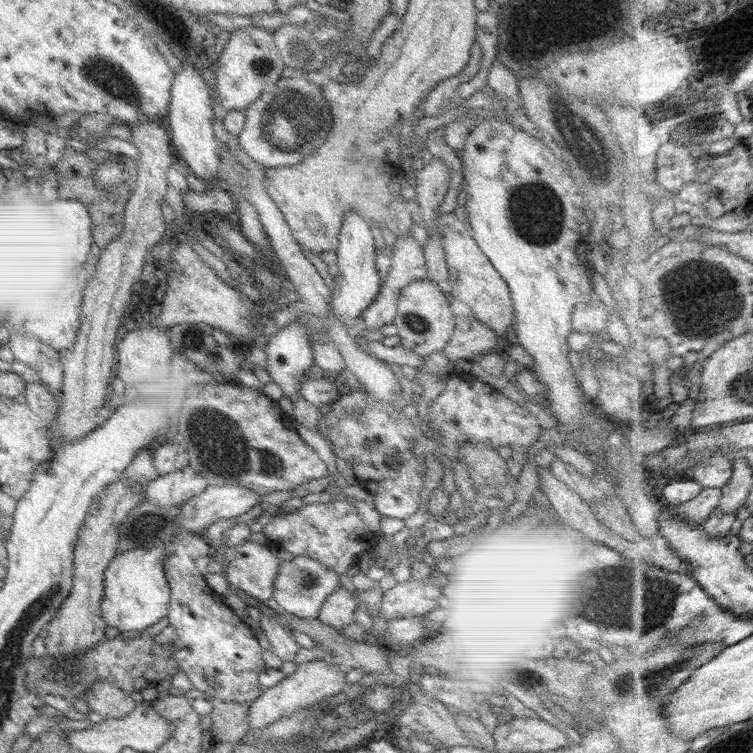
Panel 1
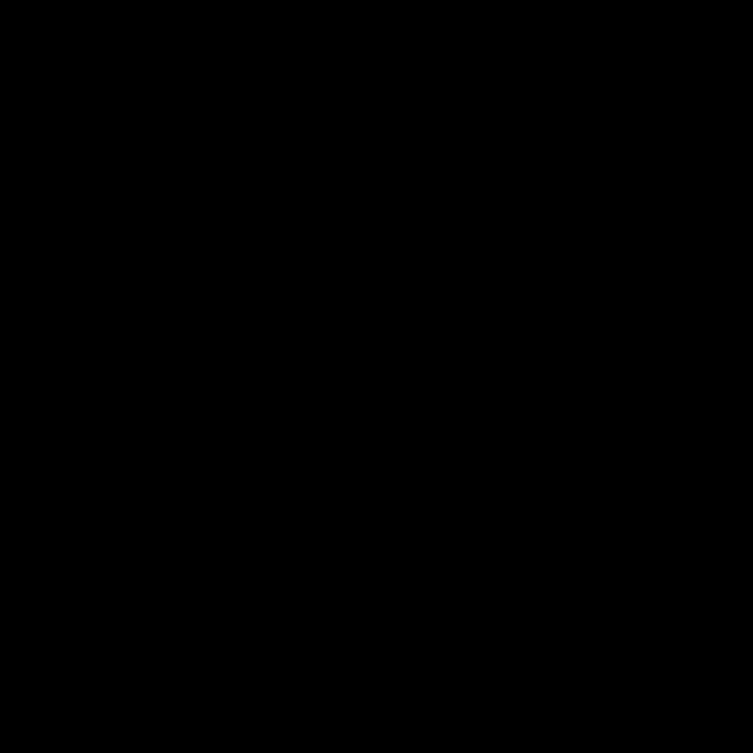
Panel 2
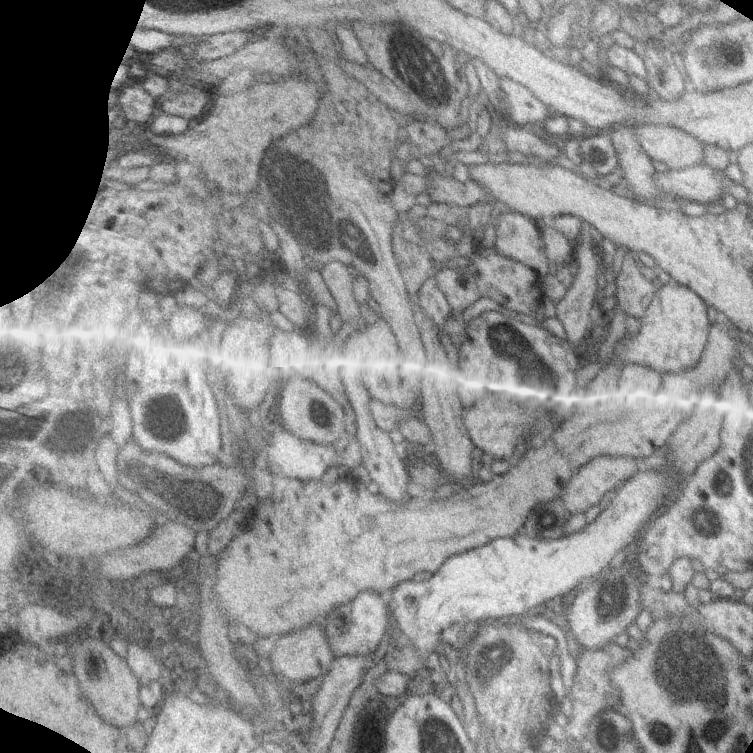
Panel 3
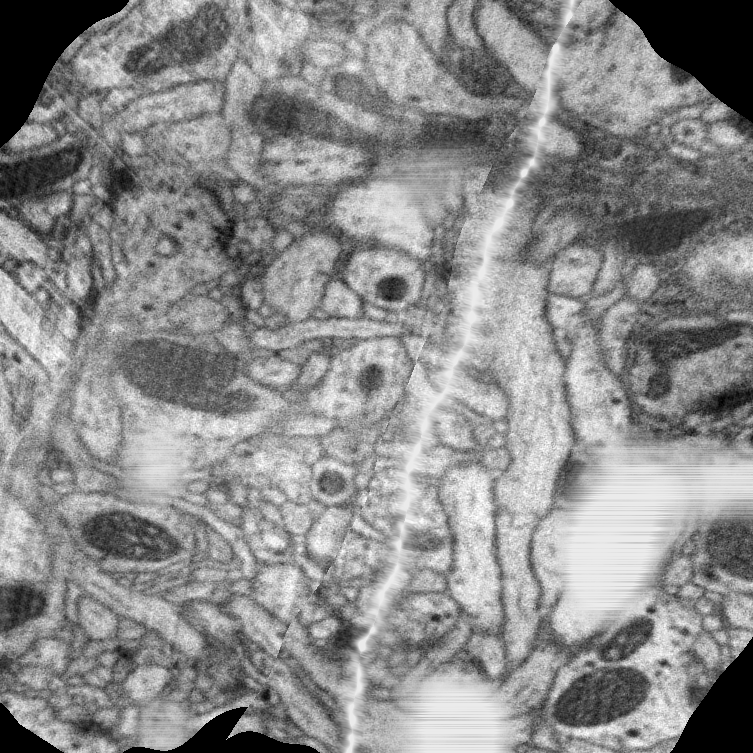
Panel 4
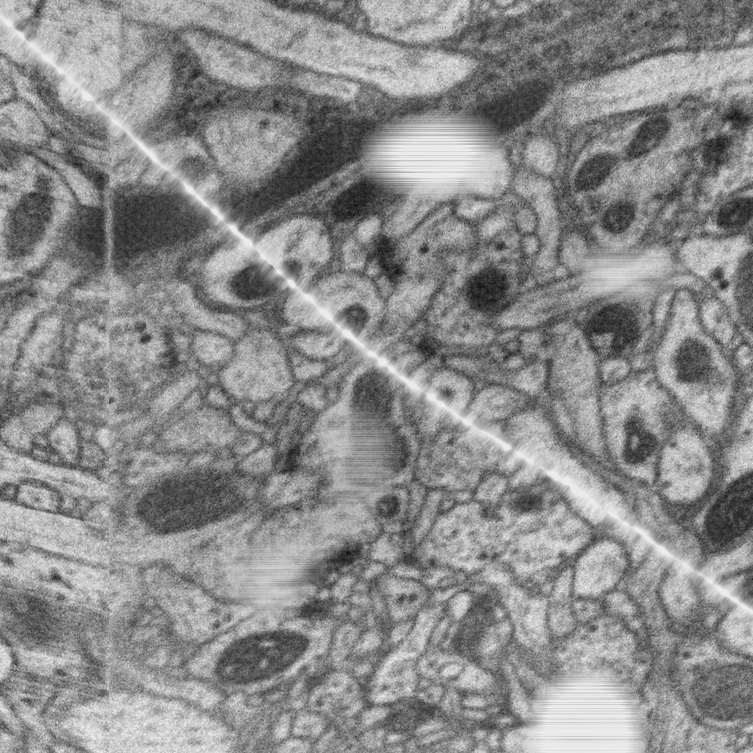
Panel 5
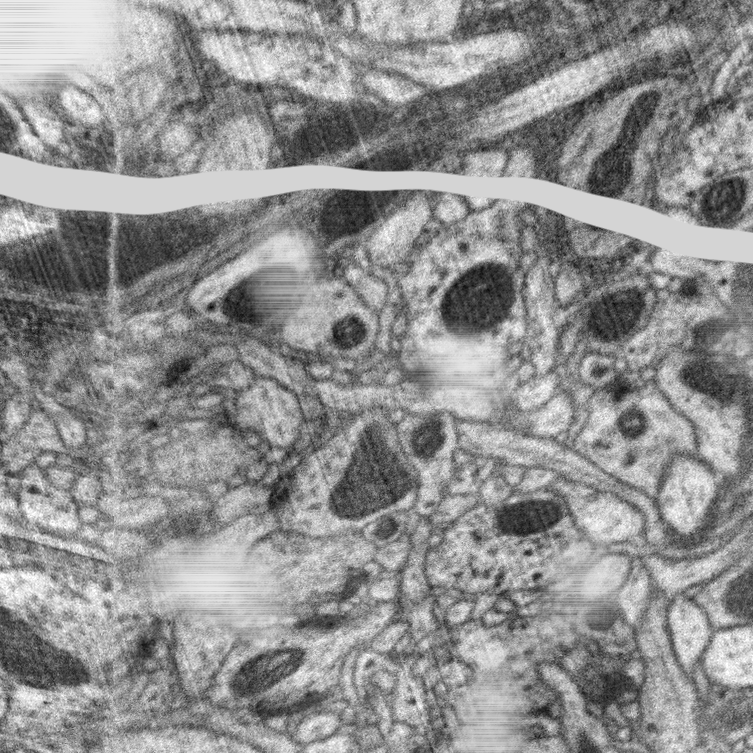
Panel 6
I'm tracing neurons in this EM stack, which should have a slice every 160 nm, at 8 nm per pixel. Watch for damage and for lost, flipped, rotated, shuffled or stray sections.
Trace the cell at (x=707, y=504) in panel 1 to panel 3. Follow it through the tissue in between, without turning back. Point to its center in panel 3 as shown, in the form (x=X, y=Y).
(x=189, y=103)

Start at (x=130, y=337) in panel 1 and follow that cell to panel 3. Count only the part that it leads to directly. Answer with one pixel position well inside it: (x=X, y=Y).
(x=590, y=484)

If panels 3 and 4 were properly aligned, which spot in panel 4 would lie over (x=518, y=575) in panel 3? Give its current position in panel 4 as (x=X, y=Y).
(x=604, y=430)

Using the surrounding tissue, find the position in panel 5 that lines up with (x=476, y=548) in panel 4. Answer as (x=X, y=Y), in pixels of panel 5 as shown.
(x=555, y=453)

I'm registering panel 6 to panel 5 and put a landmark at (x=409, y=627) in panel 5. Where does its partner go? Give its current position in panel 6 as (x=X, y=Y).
(x=415, y=635)

